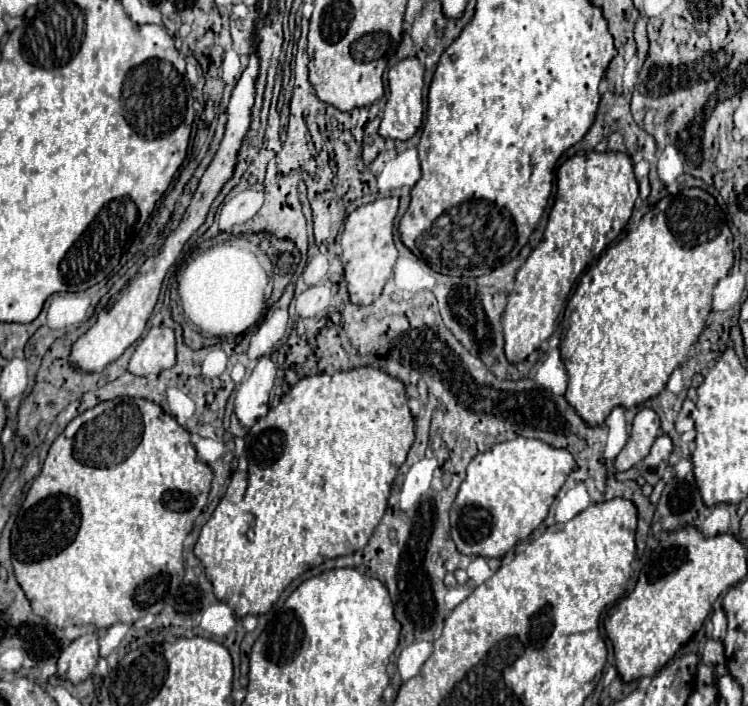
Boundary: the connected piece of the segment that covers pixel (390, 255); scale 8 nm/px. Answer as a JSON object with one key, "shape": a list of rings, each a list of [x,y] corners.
{"shape":[[[388,196],[356,208],[344,222],[340,246],[342,246],[344,278],[348,282],[352,304],[358,306],[372,304],[382,294],[384,284],[392,276],[392,268],[398,258],[398,250],[394,246],[394,236],[392,236],[396,212],[398,212],[398,196]]]}

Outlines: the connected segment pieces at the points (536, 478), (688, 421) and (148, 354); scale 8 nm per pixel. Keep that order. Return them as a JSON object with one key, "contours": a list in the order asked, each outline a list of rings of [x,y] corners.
{"contours":[[[[514,438],[502,444],[496,444],[492,450],[478,454],[466,472],[466,480],[462,482],[458,496],[450,510],[452,524],[452,540],[460,554],[466,556],[482,556],[482,558],[504,558],[520,540],[526,540],[548,516],[548,510],[566,482],[568,474],[574,468],[574,458],[564,448],[552,448],[536,438]]],[[[686,400],[686,402],[684,402],[684,406],[682,406],[682,410],[680,410],[678,418],[676,418],[676,430],[678,430],[680,434],[684,434],[684,432],[688,432],[688,430],[694,430],[694,420],[692,420],[692,410],[694,410],[694,408],[696,408],[696,406],[694,406],[692,400]]],[[[152,326],[148,334],[138,342],[128,370],[136,376],[160,374],[176,364],[176,340],[174,330],[166,326]]]]}

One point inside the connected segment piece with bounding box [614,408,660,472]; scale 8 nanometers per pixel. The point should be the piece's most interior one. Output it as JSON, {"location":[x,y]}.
{"location":[646,425]}

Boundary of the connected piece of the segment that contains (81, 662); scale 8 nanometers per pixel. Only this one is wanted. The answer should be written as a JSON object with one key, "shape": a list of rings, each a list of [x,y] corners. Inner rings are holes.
{"shape":[[[88,632],[76,638],[58,658],[58,676],[78,684],[86,680],[98,662],[98,636]]]}

